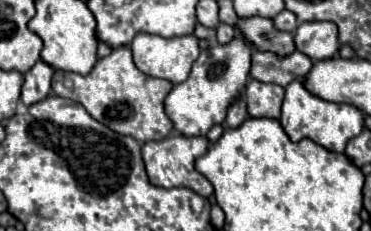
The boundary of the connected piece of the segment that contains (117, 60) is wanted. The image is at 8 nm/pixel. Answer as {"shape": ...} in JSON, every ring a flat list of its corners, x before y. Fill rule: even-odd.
{"shape":[[129,47,113,49,111,55,97,61,95,69,89,75,65,71,55,71,53,75,53,91,59,97,81,103,93,119,97,119,99,123,103,123,119,135,129,135,137,139,139,143,161,141,171,135,173,121,167,117,163,109,163,101,171,89,171,81,149,77,137,69,131,61]]}

